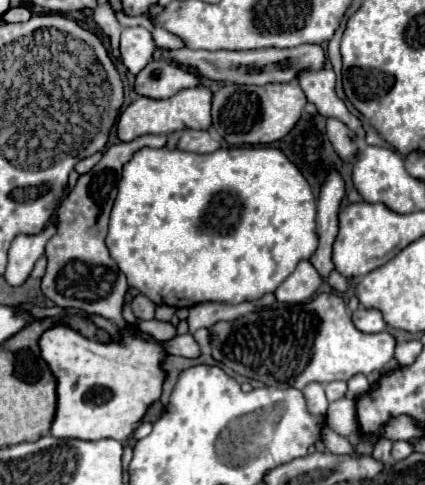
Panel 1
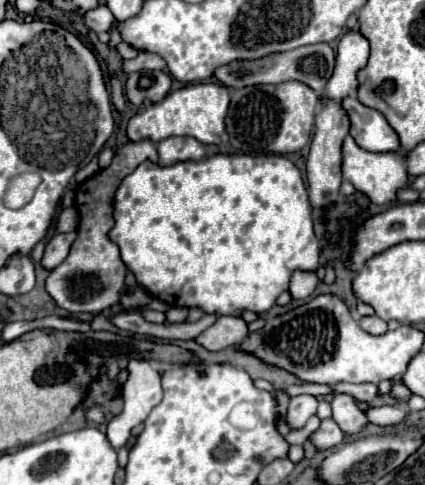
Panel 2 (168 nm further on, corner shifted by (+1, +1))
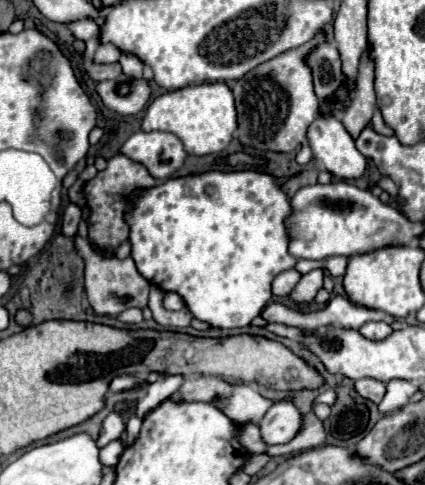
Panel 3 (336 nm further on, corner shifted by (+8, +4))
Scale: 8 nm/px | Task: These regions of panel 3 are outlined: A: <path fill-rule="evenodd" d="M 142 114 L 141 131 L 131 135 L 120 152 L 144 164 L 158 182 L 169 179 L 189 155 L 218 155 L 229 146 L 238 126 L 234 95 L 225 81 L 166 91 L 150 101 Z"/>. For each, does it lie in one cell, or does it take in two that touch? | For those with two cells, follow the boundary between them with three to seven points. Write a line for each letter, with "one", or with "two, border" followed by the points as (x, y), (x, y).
A: two, border (141, 131), (170, 131), (179, 139), (188, 155)

